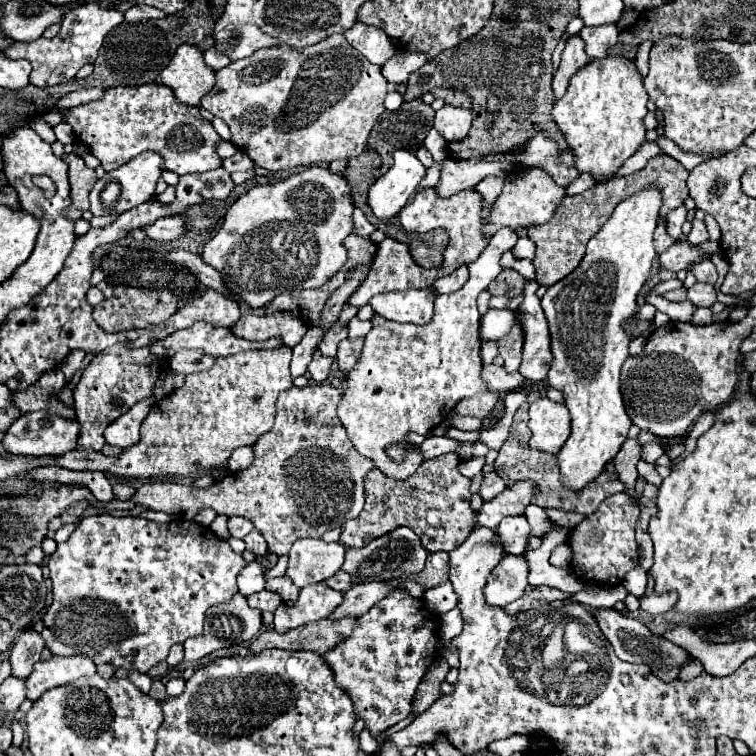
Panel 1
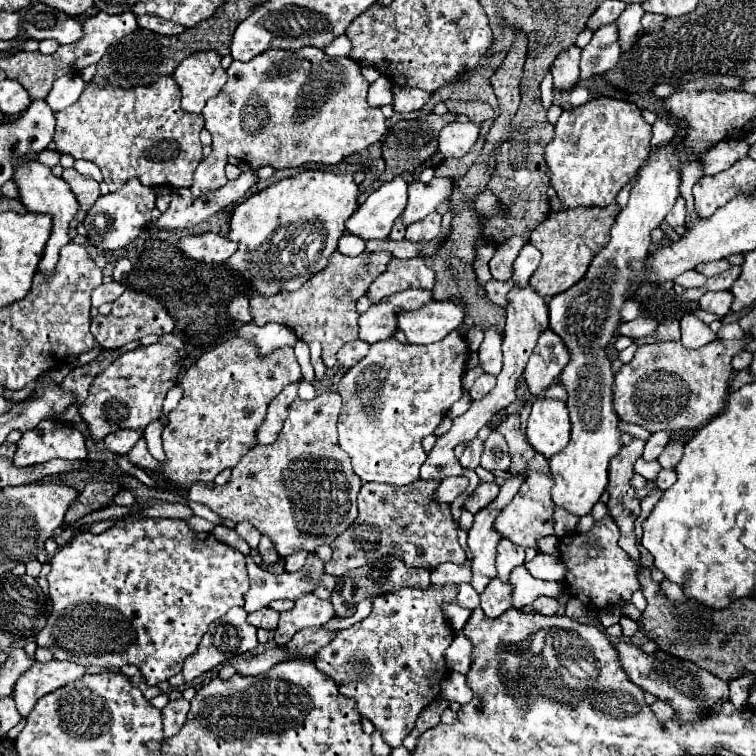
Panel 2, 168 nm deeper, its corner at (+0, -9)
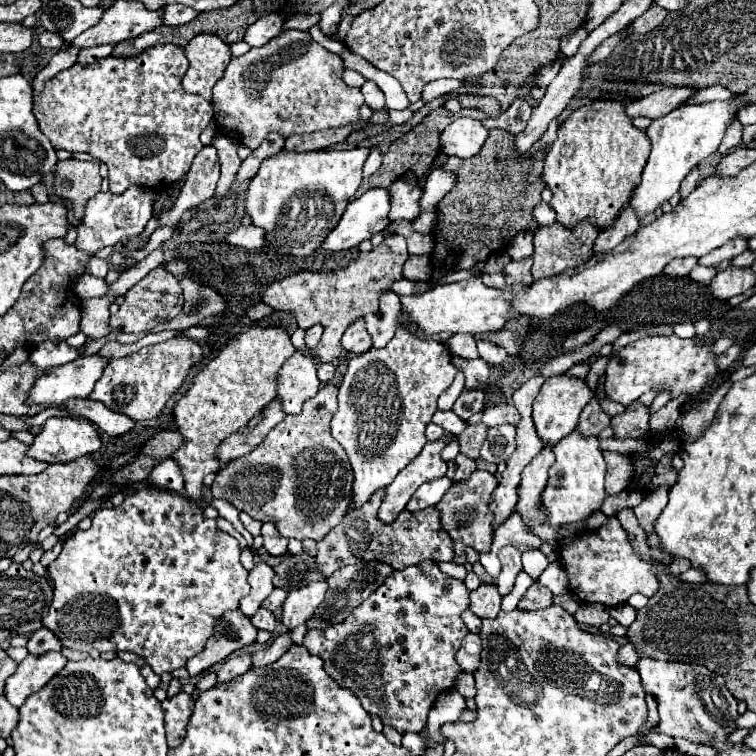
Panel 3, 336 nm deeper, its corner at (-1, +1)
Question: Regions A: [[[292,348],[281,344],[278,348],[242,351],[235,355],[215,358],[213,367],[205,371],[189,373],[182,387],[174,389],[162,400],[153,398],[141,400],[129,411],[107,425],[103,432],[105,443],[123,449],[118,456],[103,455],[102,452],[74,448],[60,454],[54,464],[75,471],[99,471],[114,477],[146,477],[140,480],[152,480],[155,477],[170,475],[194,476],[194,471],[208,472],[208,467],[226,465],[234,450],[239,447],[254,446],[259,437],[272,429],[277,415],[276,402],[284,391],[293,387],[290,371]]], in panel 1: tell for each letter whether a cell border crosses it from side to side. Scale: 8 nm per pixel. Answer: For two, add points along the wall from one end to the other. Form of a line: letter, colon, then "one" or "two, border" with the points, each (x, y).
A: two, border (155, 401), (141, 421), (139, 440), (123, 449)

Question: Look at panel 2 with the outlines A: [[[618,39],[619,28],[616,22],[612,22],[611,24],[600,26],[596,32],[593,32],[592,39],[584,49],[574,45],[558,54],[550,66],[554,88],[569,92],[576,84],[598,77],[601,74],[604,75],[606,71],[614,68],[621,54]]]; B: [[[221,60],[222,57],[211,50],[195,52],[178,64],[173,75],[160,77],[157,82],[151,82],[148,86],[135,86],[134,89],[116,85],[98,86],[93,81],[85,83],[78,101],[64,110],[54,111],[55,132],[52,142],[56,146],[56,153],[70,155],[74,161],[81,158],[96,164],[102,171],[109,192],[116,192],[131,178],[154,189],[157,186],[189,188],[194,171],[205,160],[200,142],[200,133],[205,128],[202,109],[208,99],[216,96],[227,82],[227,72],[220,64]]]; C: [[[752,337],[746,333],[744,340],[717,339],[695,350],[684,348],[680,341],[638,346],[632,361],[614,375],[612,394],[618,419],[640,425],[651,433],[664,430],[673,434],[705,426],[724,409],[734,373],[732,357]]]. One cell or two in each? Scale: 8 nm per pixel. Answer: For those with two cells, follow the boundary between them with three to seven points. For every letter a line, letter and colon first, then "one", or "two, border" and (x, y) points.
A: two, border (581, 49), (578, 64), (579, 82)
B: two, border (173, 75), (181, 94), (180, 106), (185, 111), (200, 113)
C: one

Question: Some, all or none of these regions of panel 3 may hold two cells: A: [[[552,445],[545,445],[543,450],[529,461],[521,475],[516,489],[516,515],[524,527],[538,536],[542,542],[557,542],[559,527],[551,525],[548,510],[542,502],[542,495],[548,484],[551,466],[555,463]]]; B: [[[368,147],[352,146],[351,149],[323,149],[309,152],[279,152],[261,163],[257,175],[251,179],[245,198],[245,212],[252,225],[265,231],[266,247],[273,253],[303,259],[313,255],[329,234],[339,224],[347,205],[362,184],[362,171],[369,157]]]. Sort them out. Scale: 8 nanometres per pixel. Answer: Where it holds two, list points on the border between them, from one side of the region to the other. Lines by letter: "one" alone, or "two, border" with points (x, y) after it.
A: one
B: one

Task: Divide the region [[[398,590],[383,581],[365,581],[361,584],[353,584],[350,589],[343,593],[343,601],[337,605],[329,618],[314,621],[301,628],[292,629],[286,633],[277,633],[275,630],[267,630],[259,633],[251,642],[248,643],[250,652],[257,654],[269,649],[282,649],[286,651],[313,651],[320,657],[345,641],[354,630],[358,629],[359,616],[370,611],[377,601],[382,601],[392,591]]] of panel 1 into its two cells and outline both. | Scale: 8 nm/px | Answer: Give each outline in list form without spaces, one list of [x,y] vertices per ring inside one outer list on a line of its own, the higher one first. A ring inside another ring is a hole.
[[[365,581],[361,584],[353,584],[350,589],[343,593],[343,601],[330,614],[329,620],[340,620],[346,616],[362,616],[370,611],[370,608],[373,608],[377,601],[382,601],[382,598],[386,598],[392,591],[396,590],[398,589],[391,587],[383,581]]]
[[[346,616],[340,620],[326,618],[286,633],[264,631],[251,640],[248,647],[254,654],[275,648],[286,651],[313,651],[323,657],[335,646],[342,644],[358,626],[359,616]]]

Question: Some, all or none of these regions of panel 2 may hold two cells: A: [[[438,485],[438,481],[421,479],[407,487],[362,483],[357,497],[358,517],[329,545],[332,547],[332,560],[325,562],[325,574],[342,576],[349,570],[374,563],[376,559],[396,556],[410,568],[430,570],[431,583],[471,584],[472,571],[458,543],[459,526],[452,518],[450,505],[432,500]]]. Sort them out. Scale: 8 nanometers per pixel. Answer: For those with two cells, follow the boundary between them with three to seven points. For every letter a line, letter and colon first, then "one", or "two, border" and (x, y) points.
A: two, border (467, 563), (445, 562), (430, 570)

